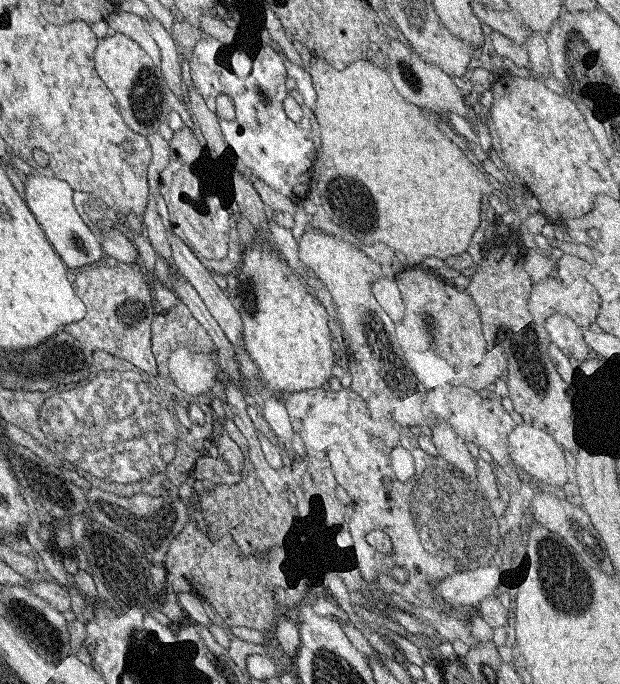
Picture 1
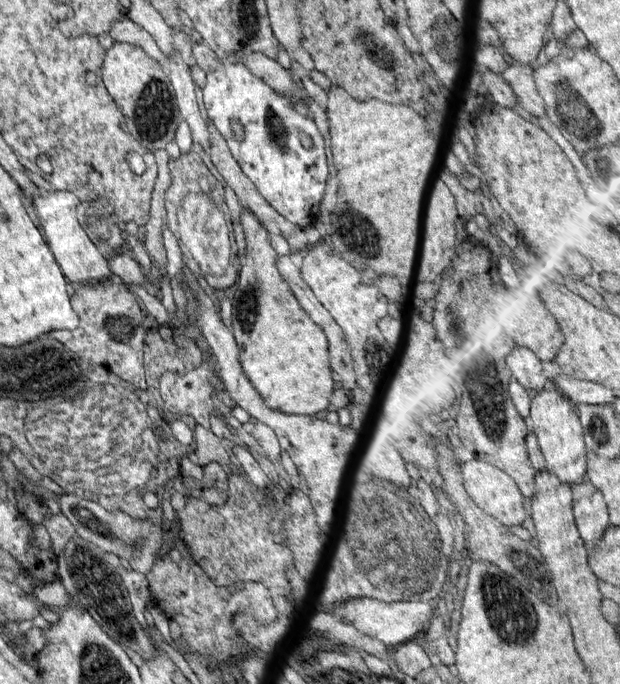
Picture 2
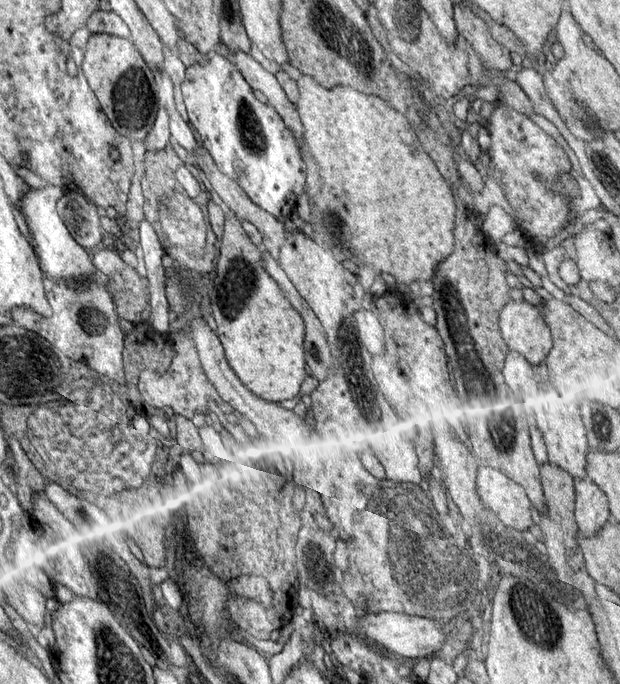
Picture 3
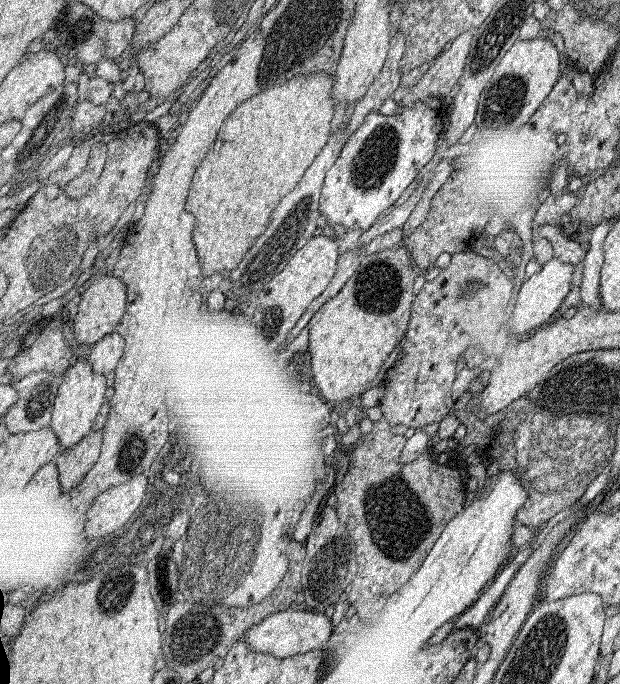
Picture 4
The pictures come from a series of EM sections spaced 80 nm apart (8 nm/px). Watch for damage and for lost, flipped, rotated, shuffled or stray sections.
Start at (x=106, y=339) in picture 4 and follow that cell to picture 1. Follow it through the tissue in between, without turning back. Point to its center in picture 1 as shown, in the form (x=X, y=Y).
(x=563, y=332)

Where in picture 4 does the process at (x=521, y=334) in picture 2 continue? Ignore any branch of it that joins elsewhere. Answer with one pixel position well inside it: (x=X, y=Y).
(x=101, y=306)

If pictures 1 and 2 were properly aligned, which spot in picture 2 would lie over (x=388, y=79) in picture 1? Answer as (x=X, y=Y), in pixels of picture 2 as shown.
(x=408, y=113)

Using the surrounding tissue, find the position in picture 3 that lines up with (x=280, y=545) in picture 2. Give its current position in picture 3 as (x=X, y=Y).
(x=281, y=536)

